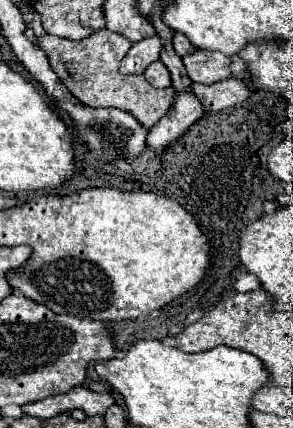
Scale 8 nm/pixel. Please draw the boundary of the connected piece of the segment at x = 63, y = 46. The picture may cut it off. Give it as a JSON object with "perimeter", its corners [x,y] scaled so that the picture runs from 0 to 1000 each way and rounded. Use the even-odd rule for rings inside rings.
{"perimeter":[[[331,72],[283,96],[235,96],[188,82],[126,86],[119,105],[133,105],[160,133],[174,157],[195,166],[201,185],[229,199],[229,208],[290,245],[311,250],[392,250],[413,259],[440,259],[495,301],[515,301],[577,255],[597,231],[590,203],[529,208],[502,194],[488,175],[413,175],[406,147],[447,114],[447,100],[386,72]],[[222,166],[242,175],[249,189],[222,189]]]}

